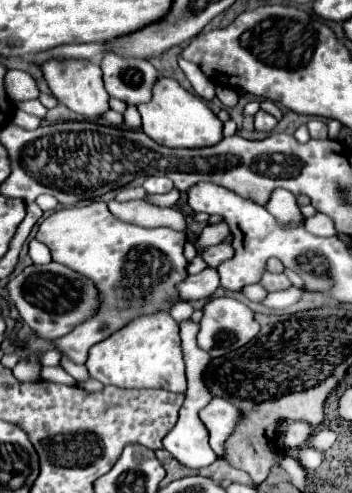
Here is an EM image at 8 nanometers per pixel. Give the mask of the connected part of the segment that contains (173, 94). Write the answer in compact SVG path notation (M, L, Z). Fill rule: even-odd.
M162 77L154 87L154 95L150 103L138 105L142 115L142 131L158 141L158 145L174 147L174 149L200 149L212 147L224 139L222 121L208 109L208 105L198 97L180 87L178 81Z

